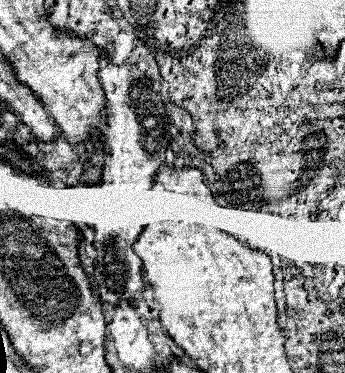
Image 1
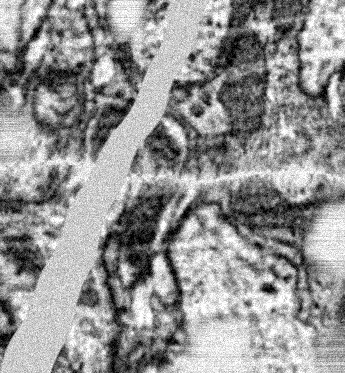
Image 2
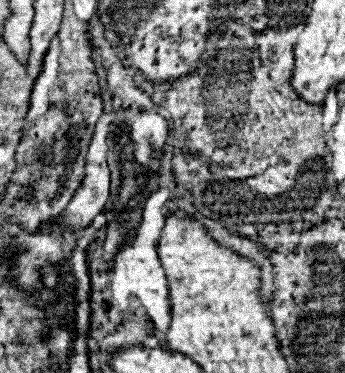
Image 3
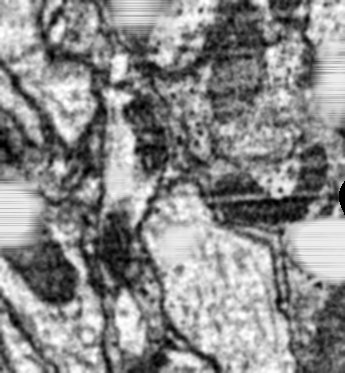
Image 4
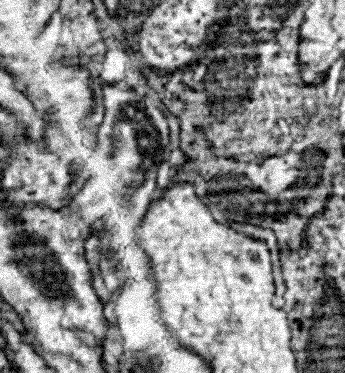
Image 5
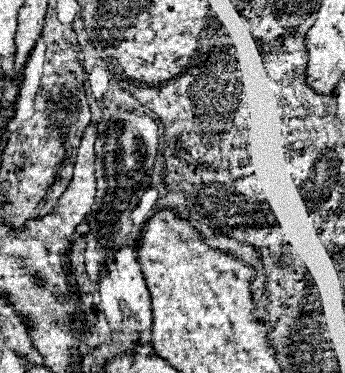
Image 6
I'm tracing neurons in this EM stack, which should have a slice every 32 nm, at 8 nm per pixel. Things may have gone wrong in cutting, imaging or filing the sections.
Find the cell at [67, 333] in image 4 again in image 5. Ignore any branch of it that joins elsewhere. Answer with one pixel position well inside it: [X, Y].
[36, 257]

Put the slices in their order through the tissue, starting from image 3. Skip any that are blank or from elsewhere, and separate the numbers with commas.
3, 6, 2, 5, 4, 1

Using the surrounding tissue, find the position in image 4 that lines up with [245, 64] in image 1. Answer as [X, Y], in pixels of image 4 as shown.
[243, 79]

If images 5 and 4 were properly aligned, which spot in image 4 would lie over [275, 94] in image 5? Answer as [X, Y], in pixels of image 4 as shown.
[277, 99]

